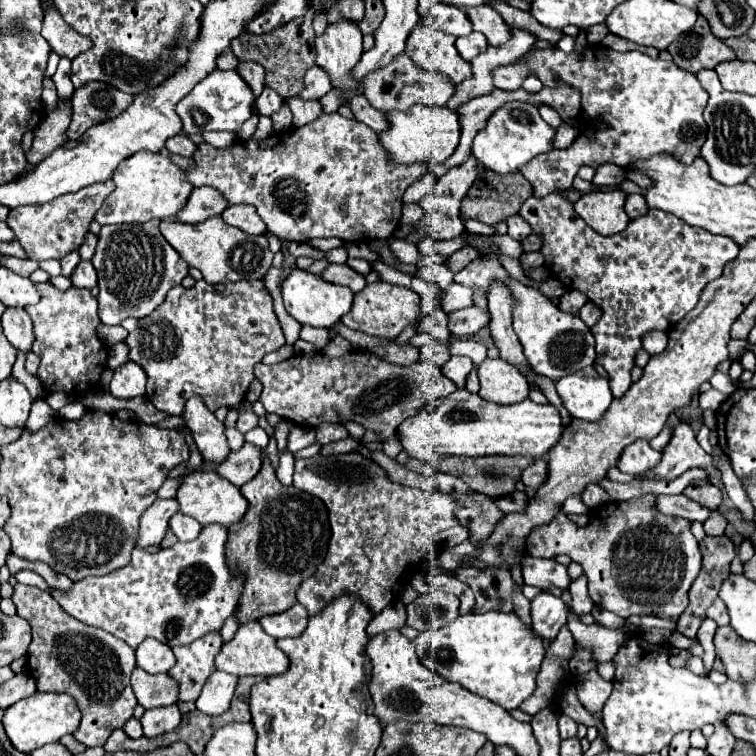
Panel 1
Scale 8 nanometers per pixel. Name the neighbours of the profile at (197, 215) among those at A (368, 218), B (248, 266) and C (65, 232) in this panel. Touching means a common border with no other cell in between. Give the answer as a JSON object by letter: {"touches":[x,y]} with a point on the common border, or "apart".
{"A":{"touches":[216,189]},"B":{"touches":[196,222]},"C":"apart"}

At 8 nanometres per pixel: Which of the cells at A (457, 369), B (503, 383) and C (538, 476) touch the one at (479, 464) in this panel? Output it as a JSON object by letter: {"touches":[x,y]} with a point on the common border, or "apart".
{"A":"apart","B":"apart","C":{"touches":[526,467]}}

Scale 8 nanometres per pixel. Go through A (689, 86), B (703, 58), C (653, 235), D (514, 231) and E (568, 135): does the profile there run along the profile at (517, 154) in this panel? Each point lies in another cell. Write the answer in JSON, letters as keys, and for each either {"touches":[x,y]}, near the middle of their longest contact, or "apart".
{"A":{"touches":[533,158]},"B":"apart","C":"apart","D":"apart","E":{"touches":[553,139]}}

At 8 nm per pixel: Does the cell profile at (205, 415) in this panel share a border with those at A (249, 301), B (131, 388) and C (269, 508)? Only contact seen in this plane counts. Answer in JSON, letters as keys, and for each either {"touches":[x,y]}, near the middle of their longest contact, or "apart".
{"A":{"touches":[200,399]},"B":"apart","C":"apart"}

